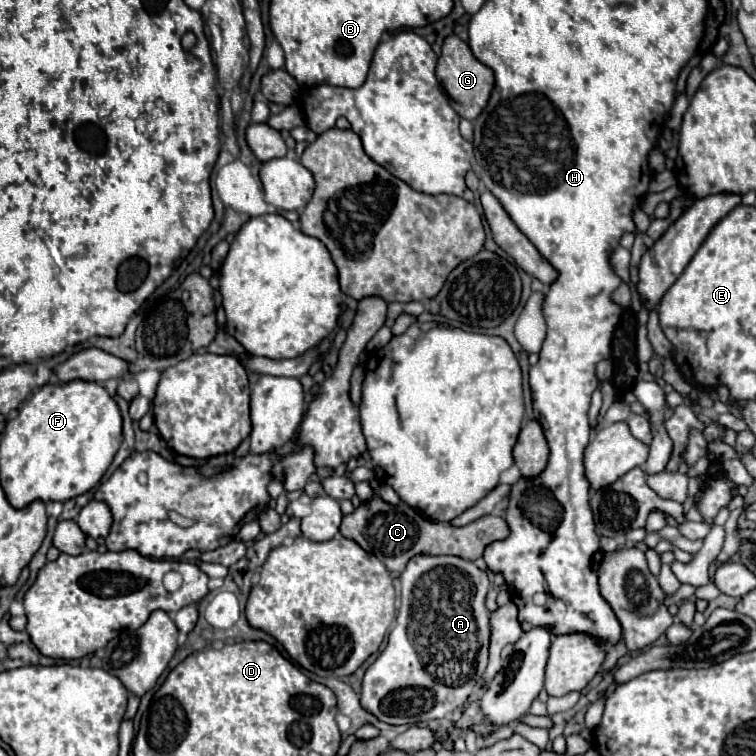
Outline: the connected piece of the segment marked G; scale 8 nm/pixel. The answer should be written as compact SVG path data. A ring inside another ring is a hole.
M455 34L447 36L445 42L443 42L443 50L441 50L441 56L439 56L439 62L437 62L437 78L439 78L441 86L445 88L455 112L461 118L467 118L467 120L475 120L483 112L483 108L487 106L489 94L491 94L491 90L495 86L493 70L487 68L485 64L481 64L473 56L469 44L463 42Z

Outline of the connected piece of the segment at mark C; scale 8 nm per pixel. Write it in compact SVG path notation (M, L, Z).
M375 496L363 502L359 508L355 508L355 512L343 516L341 534L349 540L355 540L369 554L375 554L387 566L389 572L403 572L407 562L419 554L427 554L427 556L451 554L451 556L475 560L483 554L485 546L489 546L495 540L507 538L509 528L507 522L495 514L481 516L479 520L461 528L451 526L449 522L431 522L405 502L391 506L383 502L379 496Z

